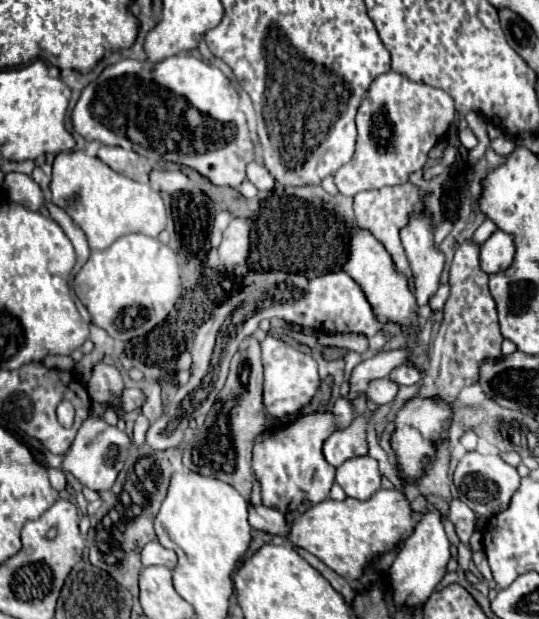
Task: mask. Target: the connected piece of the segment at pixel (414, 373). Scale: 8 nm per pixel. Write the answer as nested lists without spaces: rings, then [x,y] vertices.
[[[400,366],[400,368],[394,368],[392,374],[390,374],[390,380],[394,380],[396,384],[400,386],[410,386],[410,384],[416,384],[420,382],[420,372],[412,366]]]

